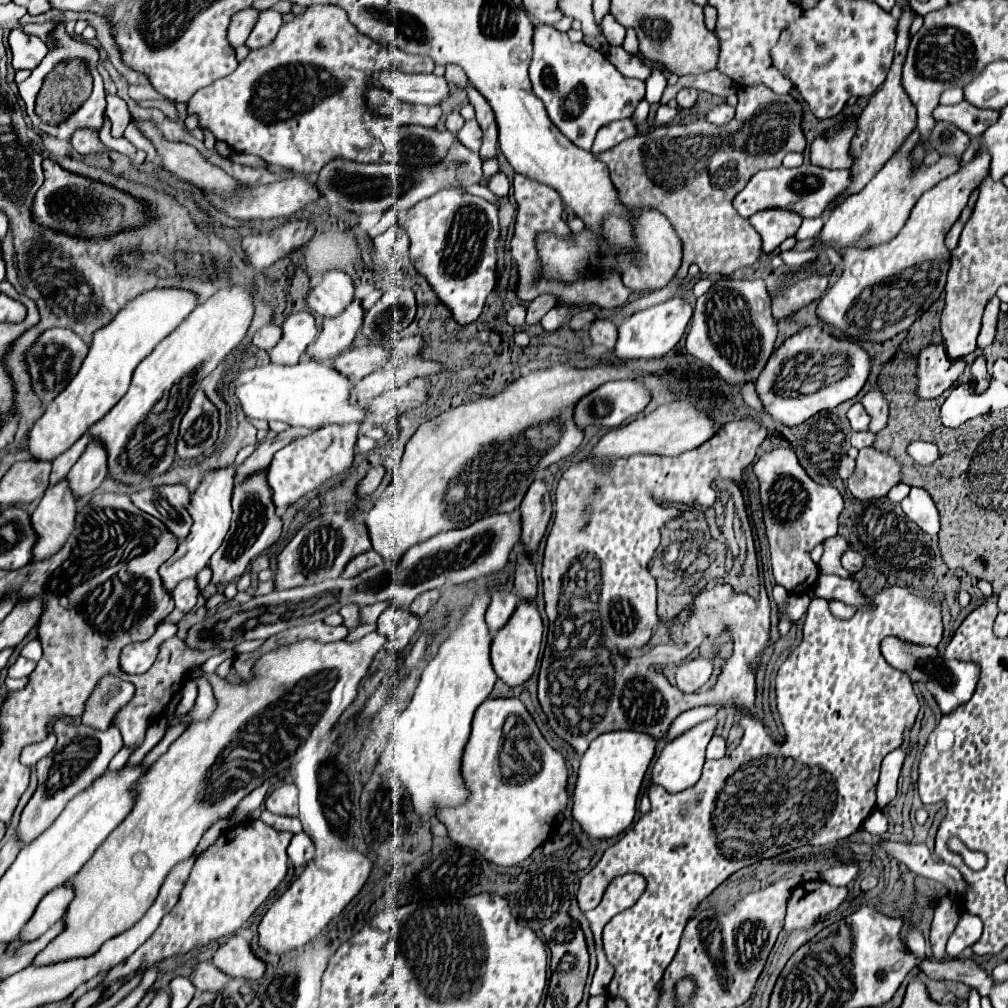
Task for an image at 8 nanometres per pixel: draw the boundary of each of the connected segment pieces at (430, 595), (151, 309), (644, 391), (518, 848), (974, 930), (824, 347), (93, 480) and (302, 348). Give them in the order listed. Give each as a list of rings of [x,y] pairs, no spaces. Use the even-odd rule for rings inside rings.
[[[430,590],[430,592],[424,592],[422,596],[418,596],[412,604],[410,604],[410,612],[414,612],[418,618],[422,618],[432,604],[436,604],[438,600],[438,590]]]
[[[154,288],[132,298],[100,330],[94,332],[90,350],[72,382],[48,404],[46,412],[34,422],[28,448],[38,460],[52,460],[66,452],[92,424],[106,416],[126,394],[134,368],[198,306],[198,296],[184,288]]]
[[[636,380],[606,382],[600,388],[596,388],[594,392],[590,392],[588,396],[584,396],[584,400],[580,400],[580,406],[576,406],[576,412],[574,412],[574,420],[576,420],[578,428],[586,428],[590,424],[594,424],[594,426],[598,424],[598,426],[606,426],[606,428],[618,428],[628,418],[642,414],[644,408],[648,406],[650,398],[652,398],[650,390]]]
[[[518,698],[486,700],[478,706],[472,732],[464,746],[460,764],[462,780],[468,788],[468,800],[460,806],[438,808],[436,818],[448,828],[448,838],[460,846],[480,852],[496,866],[516,866],[532,856],[554,832],[556,818],[568,806],[568,768],[560,752],[556,752],[540,734],[534,718]]]
[[[966,912],[960,914],[958,926],[954,930],[954,936],[949,938],[946,944],[946,953],[951,959],[956,959],[965,948],[977,942],[983,931],[983,922],[976,916],[970,916]]]
[[[812,326],[790,336],[774,350],[764,374],[760,374],[760,380],[756,380],[756,392],[764,402],[766,412],[774,420],[786,426],[798,426],[810,416],[822,410],[832,410],[838,404],[854,398],[866,384],[870,368],[872,358],[864,346],[846,338],[836,338],[822,326]]]
[[[90,440],[84,454],[68,472],[68,482],[76,498],[96,490],[108,474],[108,454],[100,440]]]
[[[298,312],[288,316],[282,324],[280,342],[272,350],[268,350],[270,360],[274,364],[296,364],[310,346],[310,342],[316,338],[316,334],[318,330],[310,312]]]

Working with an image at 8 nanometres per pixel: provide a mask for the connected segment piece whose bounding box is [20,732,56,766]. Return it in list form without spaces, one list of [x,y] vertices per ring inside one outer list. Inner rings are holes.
[[[50,732],[50,736],[46,738],[46,740],[42,740],[40,744],[30,744],[28,748],[24,748],[24,752],[22,752],[22,764],[26,764],[26,766],[34,766],[40,758],[44,758],[44,756],[48,756],[50,752],[52,752],[52,748],[54,748],[54,744],[56,744],[56,736]]]

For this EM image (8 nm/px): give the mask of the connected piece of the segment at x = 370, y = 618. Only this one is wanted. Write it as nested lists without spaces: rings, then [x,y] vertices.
[[[382,602],[382,604],[360,606],[360,624],[376,624],[380,614],[386,610],[386,606],[390,605],[389,602]]]

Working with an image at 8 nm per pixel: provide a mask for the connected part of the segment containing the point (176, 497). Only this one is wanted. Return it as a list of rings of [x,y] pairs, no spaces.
[[[172,484],[172,486],[144,488],[144,490],[132,492],[130,500],[140,510],[162,520],[178,540],[184,540],[184,536],[188,536],[192,518],[186,512],[188,500],[190,500],[190,492],[186,486]]]

